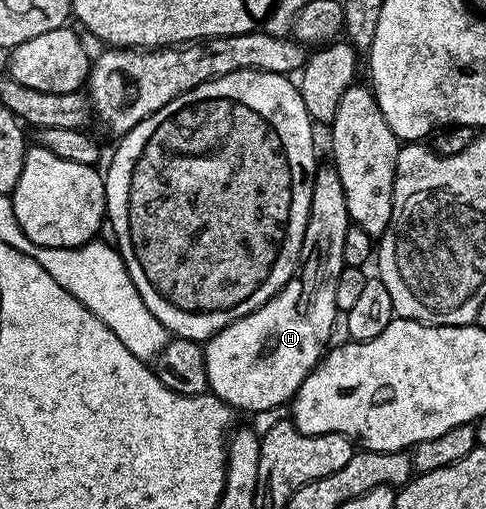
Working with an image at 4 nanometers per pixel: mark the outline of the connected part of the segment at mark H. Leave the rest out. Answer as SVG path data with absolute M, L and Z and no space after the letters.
M332 165L319 166L314 172L312 205L306 222L302 253L298 257L298 269L294 275L268 302L252 313L232 321L220 333L205 340L208 391L220 401L242 411L270 411L281 403L289 404L297 395L308 373L327 350L333 317L338 313L336 305L336 281L344 266L344 233L351 226L348 205L344 201L344 185L340 185L340 173Z

